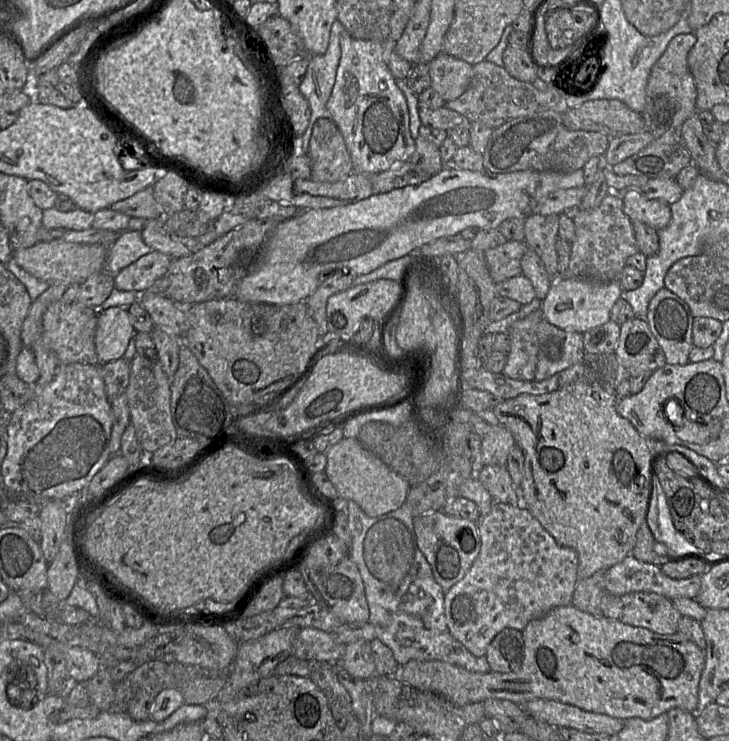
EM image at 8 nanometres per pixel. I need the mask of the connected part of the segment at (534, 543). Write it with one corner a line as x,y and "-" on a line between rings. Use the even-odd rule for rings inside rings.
494,502
490,512
477,522
481,538
479,555
463,579
444,598
444,613
451,635
471,654
484,657
487,647
505,628
523,631
528,623
556,607
571,604
578,582
578,556
574,549
560,546
541,523
524,507

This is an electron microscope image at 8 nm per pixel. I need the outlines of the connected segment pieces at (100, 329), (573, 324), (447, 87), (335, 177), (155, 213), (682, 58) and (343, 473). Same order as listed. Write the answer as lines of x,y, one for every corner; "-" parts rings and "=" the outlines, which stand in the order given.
127,307
100,310
95,334
95,348
100,362
123,358
135,333
=
557,278
546,297
539,301
543,319
569,332
584,333
610,320
610,313
622,292
619,280
596,282
583,278
=
445,53
428,65
431,87
445,102
457,99
468,88
473,65
=
319,118
315,122
307,155
310,158
310,179
315,182
337,182
353,172
353,164
345,140
332,119
=
152,186
112,204
109,208
130,218
146,220
161,218
161,207
154,198
=
693,32
676,35
652,67
646,86
646,105
642,114
653,140
640,152
612,166
615,174
675,179
684,167
693,163
682,138
682,126
698,112
697,89
687,62
688,54
696,40
=
343,438
327,452
324,472
338,496
357,503
370,517
385,515
400,508
411,488
406,479
391,470
380,458
364,448
357,438

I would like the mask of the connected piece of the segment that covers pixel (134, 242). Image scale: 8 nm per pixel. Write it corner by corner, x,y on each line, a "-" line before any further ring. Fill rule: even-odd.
126,230
118,233
117,239
108,249
103,271
109,275
116,276
123,268
151,251
153,251
153,249
143,241
140,231

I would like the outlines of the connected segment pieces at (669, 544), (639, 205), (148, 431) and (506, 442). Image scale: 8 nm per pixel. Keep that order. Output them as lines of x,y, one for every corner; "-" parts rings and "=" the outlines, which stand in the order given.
655,477
652,480
646,525
654,539
666,546
669,557
690,552
690,549
687,549
688,540
673,524
666,496
=
627,190
622,200
624,212
632,222
642,222
657,231
666,228
671,222
671,209
667,203
647,199
634,190
=
139,354
129,361
129,367
129,382
124,394
128,401
130,424
135,430
137,440
143,451
151,454
178,438
170,409
169,378
157,360
149,360
=
502,425
492,426
492,430
482,437
480,454
472,458
474,474
487,465
505,466
510,451
516,445
510,430

